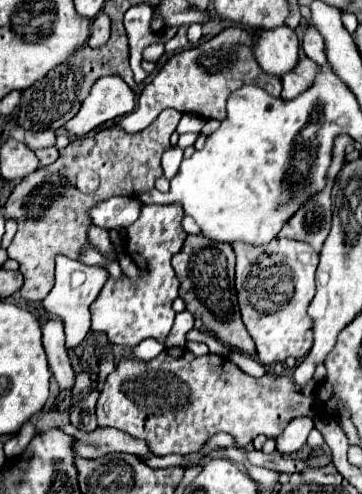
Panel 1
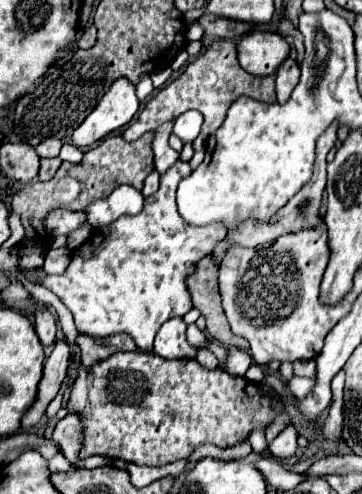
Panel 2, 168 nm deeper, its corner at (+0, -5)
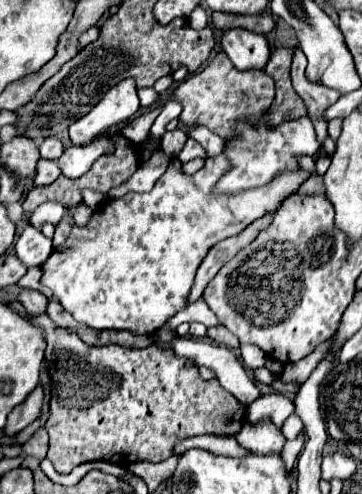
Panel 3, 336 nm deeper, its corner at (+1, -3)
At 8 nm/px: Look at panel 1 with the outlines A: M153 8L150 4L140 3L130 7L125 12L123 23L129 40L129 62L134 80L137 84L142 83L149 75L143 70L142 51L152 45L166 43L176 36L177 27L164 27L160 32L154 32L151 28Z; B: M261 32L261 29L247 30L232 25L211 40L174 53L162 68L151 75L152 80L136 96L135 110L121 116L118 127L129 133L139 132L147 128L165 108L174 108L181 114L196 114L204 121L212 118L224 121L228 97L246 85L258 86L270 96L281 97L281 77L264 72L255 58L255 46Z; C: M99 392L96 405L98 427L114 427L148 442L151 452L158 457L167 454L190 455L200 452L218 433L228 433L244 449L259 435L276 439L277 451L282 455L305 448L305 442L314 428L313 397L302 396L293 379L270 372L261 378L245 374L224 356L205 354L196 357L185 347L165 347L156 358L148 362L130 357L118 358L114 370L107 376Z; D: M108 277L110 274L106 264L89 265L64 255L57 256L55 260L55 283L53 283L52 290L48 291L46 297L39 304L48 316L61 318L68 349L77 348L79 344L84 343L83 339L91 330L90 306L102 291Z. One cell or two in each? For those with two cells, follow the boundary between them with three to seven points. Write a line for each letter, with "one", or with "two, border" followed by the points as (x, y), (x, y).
A: one
B: one
C: two, border (312, 418), (307, 415), (294, 417), (276, 438)
D: one

